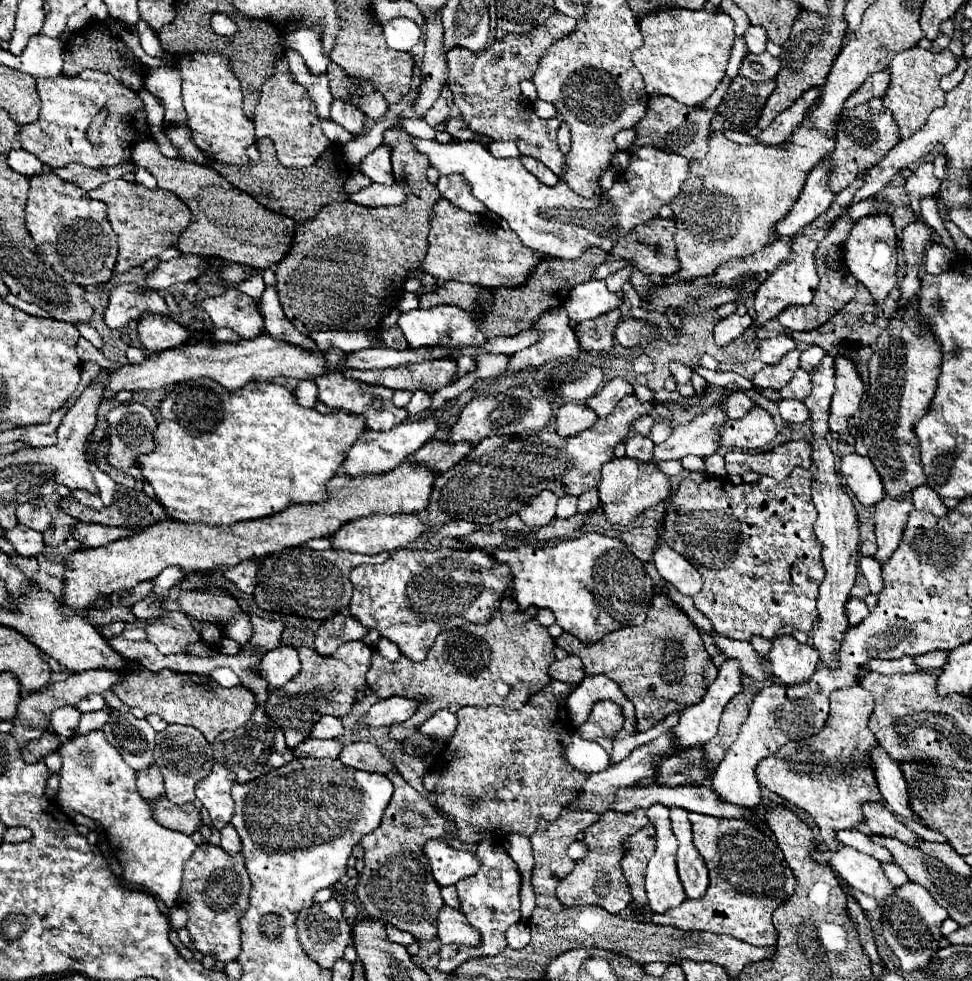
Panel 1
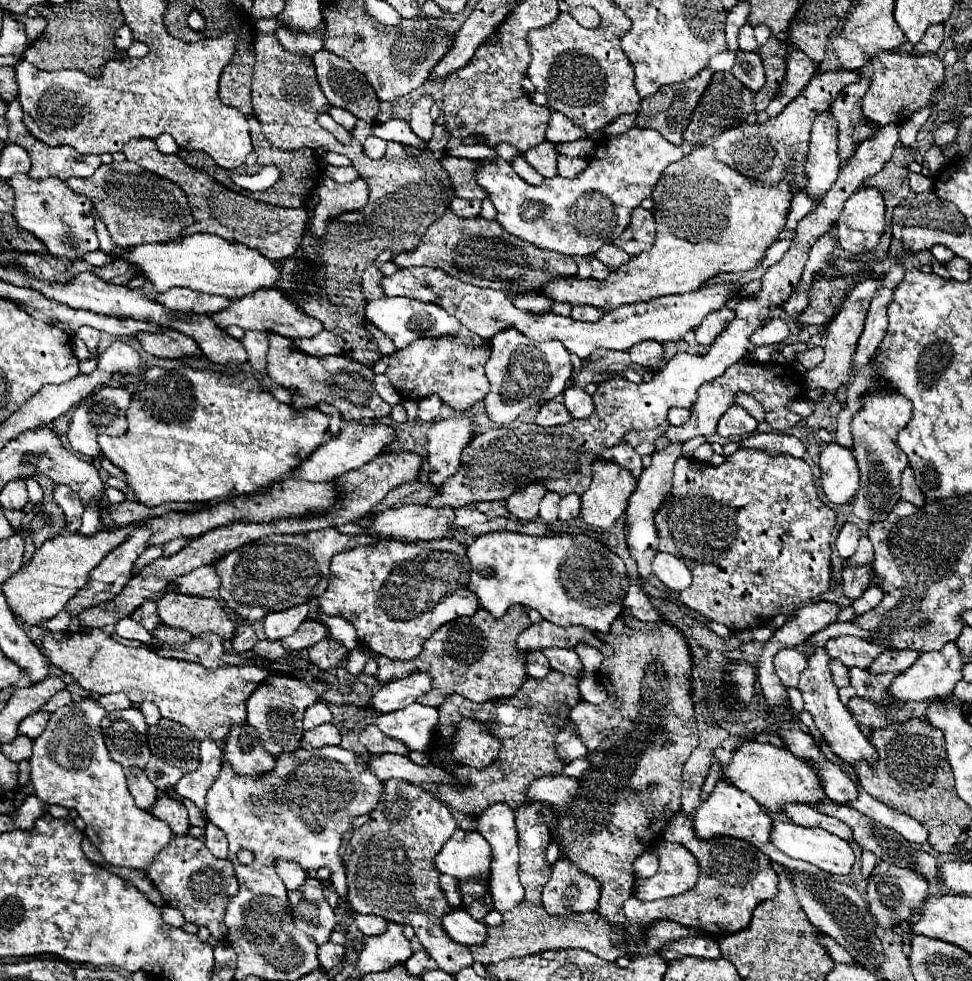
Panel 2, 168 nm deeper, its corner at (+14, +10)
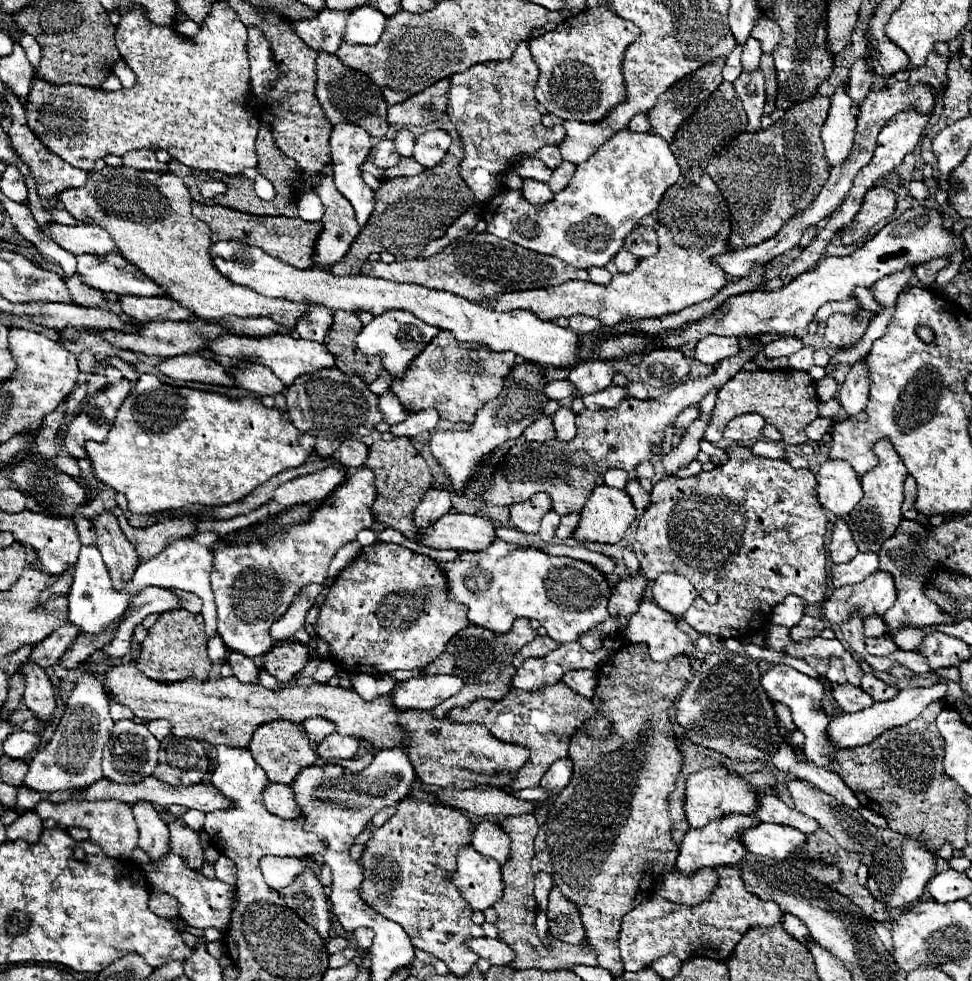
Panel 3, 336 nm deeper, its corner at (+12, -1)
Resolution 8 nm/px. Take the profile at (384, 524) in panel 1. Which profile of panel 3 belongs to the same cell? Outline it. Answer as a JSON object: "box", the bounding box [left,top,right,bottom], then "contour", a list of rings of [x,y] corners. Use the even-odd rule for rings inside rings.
{"box":[414,512,494,552],"contour":[[[450,512],[428,528],[422,528],[414,542],[436,550],[452,548],[458,552],[478,552],[488,548],[494,538],[494,524],[488,518]]]}

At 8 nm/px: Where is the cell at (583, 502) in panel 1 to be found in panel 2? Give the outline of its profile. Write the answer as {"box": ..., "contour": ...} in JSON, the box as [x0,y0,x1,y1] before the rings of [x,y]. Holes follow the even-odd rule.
{"box":[560,495,580,523],"contour":[[[566,495],[560,501],[560,521],[566,523],[580,515],[580,495]]]}

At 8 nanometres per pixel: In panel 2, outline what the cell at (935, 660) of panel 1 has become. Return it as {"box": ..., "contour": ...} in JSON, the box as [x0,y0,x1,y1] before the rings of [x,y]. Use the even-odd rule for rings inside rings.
{"box":[870,649,918,673],"contour":[[[906,649],[906,651],[886,651],[874,659],[874,665],[870,665],[870,673],[902,673],[914,661],[918,659],[918,653]]]}

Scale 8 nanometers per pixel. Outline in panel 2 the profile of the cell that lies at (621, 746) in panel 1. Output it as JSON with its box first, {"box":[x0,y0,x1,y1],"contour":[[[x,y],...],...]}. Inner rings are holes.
{"box":[558,757,588,777],"contour":[[[582,757],[582,759],[576,759],[576,761],[572,761],[572,763],[568,763],[558,775],[562,775],[562,777],[580,777],[586,769],[588,769],[588,757]]]}

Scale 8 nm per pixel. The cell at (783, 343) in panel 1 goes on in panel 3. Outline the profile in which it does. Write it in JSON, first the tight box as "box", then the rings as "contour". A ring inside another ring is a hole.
{"box":[764,336,804,358],"contour":[[[780,336],[778,340],[770,342],[764,346],[764,356],[766,358],[780,358],[780,356],[790,356],[794,352],[798,352],[804,344],[794,338],[794,336]]]}

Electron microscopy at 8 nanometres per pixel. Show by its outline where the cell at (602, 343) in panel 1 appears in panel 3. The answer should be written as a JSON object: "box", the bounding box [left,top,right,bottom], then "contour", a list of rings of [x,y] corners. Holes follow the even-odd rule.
{"box":[570,316,602,334],"contour":[[[572,316],[570,318],[570,330],[574,330],[576,334],[592,334],[592,332],[598,332],[602,326],[600,326],[600,320],[596,318],[590,318],[590,316]]]}

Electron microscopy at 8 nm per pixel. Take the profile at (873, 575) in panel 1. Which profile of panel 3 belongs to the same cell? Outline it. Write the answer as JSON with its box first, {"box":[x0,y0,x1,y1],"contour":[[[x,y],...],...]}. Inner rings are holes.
{"box":[864,614,886,636],"contour":[[[872,614],[864,620],[864,634],[866,636],[882,636],[886,634],[886,628],[884,628],[884,622],[878,614]]]}

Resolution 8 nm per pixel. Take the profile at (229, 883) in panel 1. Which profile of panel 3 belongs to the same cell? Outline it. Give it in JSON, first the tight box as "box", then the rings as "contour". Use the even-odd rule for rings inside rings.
{"box":[142,854,236,930],"contour":[[[166,854],[160,860],[148,862],[142,866],[146,880],[150,884],[150,888],[154,892],[164,892],[170,894],[178,900],[178,912],[180,918],[186,920],[190,926],[194,928],[218,928],[218,930],[226,930],[230,924],[230,912],[232,912],[232,904],[236,900],[236,890],[234,886],[228,886],[224,882],[220,882],[218,878],[206,878],[200,870],[190,868],[180,856],[176,854]]]}

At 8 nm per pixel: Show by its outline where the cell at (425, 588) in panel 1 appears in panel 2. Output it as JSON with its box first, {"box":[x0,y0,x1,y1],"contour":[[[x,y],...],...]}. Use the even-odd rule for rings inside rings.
{"box":[318,537,478,661],"contour":[[[380,537],[374,545],[360,545],[332,557],[328,589],[318,597],[320,609],[326,615],[338,615],[350,621],[358,633],[358,641],[362,641],[360,645],[368,647],[374,655],[402,661],[414,659],[438,627],[456,617],[474,615],[478,611],[478,597],[466,589],[466,567],[466,545],[456,543],[452,537],[416,543],[402,543],[396,539]]]}

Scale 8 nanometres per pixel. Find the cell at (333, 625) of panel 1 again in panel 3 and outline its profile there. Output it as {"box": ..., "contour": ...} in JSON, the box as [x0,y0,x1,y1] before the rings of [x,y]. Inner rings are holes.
{"box":[262,642,310,684],"contour":[[[284,642],[280,646],[274,646],[270,652],[264,654],[262,666],[278,678],[282,684],[290,682],[294,674],[298,674],[306,662],[310,660],[310,648],[302,642]]]}

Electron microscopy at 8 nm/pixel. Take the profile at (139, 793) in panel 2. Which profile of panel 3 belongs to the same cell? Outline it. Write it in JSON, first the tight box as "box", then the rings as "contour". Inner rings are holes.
{"box":[132,802,168,860],"contour":[[[136,802],[132,804],[132,812],[140,830],[140,848],[148,852],[152,860],[168,854],[168,826],[160,820],[154,804]]]}

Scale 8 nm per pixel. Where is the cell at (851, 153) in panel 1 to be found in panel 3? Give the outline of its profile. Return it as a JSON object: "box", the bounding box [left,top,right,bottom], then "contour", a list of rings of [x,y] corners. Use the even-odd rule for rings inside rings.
{"box":[848,56,874,108],"contour":[[[872,56],[864,58],[864,60],[856,60],[854,66],[852,66],[852,72],[850,72],[850,80],[848,80],[848,96],[852,98],[852,104],[858,108],[864,98],[868,96],[870,92],[870,86],[874,82],[872,78],[872,72],[870,72],[870,60]]]}

